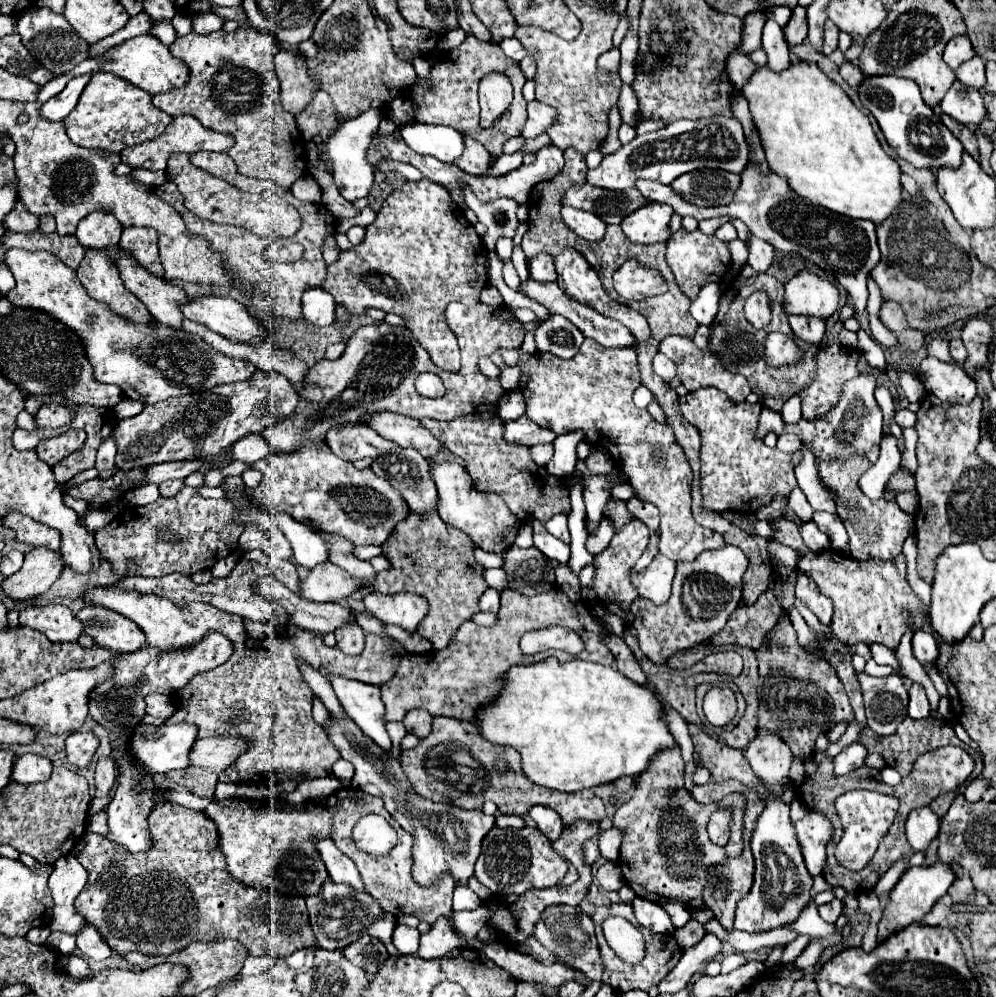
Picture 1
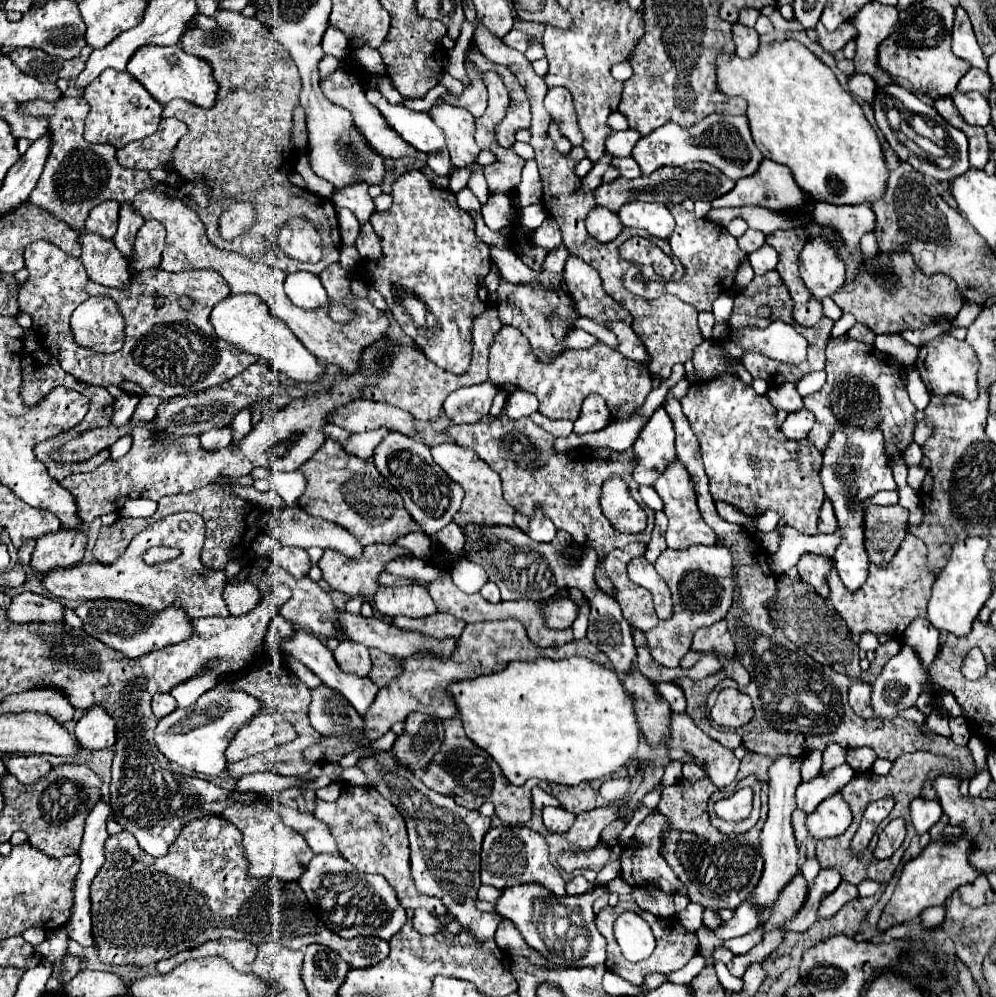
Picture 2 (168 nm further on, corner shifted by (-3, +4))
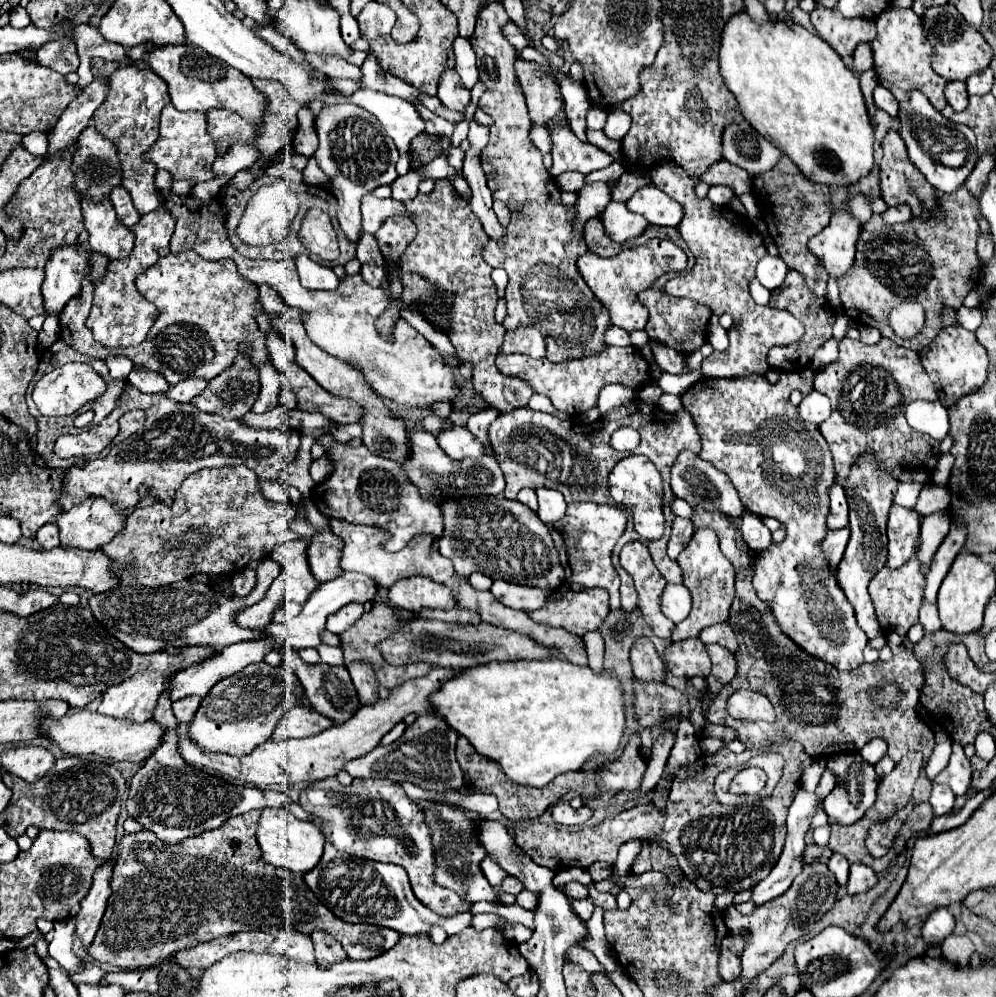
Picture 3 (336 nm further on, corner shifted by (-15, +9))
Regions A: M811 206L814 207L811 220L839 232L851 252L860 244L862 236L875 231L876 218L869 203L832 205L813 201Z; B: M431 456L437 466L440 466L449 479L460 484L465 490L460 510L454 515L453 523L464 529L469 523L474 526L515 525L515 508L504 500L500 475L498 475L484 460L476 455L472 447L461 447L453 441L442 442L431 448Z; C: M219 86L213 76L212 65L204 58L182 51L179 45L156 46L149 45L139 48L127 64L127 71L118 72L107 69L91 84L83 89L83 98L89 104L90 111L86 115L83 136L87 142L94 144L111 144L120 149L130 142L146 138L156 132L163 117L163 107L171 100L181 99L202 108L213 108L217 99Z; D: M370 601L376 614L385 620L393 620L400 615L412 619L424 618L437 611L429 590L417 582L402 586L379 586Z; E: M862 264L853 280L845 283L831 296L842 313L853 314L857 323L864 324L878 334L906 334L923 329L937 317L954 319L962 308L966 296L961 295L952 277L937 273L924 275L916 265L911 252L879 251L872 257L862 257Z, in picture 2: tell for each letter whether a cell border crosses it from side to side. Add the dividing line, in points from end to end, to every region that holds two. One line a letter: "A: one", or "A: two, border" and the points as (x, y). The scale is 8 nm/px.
A: one
B: one
C: two, border (126, 71), (144, 88), (162, 107)
D: one
E: one

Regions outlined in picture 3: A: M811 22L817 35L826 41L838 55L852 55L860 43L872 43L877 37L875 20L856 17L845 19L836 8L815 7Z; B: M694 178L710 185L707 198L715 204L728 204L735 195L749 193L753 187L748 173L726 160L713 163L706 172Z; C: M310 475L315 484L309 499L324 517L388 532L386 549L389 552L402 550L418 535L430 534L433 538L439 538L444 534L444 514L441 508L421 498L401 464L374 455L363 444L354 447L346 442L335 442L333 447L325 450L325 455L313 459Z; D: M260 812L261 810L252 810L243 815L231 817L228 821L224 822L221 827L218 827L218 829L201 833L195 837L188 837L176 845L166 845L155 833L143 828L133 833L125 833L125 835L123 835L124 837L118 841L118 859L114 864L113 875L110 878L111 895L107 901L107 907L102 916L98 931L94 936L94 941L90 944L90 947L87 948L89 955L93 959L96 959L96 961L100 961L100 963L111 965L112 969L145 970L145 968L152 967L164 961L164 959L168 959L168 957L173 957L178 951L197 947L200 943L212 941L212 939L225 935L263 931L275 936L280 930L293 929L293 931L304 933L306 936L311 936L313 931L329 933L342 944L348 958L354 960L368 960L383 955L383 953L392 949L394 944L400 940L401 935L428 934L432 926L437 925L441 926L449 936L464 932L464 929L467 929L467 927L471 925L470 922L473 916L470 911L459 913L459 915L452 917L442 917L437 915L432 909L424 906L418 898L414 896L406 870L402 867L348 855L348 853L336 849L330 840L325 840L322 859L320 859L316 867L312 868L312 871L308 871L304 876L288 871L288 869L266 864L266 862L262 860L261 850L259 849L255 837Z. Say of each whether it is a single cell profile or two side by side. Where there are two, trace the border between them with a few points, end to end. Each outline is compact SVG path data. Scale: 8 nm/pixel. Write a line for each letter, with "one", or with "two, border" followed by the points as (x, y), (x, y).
A: one
B: two, border (710, 186), (723, 184), (735, 194)
C: two, border (325, 454), (331, 461), (332, 468), (325, 478), (315, 484)
D: two, border (304, 876), (303, 879), (313, 894), (344, 921), (385, 926), (397, 930), (401, 934)

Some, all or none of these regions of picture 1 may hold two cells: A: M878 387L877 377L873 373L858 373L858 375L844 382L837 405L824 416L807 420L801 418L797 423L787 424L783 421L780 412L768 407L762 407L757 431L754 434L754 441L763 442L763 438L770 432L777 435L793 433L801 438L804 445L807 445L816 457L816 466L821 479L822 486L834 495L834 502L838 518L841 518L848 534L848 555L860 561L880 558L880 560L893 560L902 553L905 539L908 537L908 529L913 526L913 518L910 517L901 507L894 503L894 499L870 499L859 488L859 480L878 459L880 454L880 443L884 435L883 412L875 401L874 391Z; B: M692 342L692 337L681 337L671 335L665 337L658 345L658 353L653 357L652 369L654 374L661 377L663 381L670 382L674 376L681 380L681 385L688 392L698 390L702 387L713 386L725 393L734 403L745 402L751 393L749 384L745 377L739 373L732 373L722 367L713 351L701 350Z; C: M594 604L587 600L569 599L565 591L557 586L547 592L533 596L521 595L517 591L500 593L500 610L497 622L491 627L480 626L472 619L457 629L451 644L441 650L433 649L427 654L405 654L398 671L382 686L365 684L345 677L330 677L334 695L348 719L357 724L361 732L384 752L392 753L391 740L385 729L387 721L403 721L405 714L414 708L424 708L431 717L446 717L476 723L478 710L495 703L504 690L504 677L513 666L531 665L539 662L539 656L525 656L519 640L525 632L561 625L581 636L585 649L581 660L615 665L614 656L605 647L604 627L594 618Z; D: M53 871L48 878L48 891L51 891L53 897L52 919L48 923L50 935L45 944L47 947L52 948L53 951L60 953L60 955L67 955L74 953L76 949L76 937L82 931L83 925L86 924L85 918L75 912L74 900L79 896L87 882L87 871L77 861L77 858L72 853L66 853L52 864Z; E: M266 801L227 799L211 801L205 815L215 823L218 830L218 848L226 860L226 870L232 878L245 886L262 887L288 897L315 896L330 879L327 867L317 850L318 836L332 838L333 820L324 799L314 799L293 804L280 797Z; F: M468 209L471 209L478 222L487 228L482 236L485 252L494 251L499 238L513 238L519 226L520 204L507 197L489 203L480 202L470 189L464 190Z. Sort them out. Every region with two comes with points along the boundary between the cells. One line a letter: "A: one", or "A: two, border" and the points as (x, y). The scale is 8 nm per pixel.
A: two, border (816, 459), (846, 458), (855, 452), (861, 452), (872, 463)
B: two, border (658, 353), (661, 352), (674, 364), (676, 375)
C: two, border (379, 686), (379, 695), (384, 703), (384, 717), (387, 720)
D: two, border (50, 933), (52, 931), (68, 932), (75, 937)
E: one
F: one

